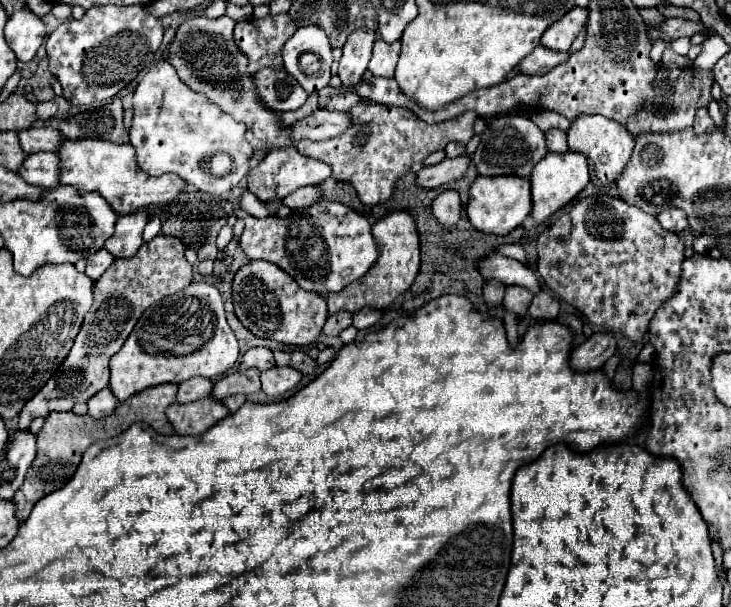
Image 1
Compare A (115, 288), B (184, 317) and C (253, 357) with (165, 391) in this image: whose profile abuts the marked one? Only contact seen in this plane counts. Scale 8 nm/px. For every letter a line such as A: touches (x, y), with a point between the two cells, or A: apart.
A: touches (57, 411)
B: touches (147, 388)
C: apart

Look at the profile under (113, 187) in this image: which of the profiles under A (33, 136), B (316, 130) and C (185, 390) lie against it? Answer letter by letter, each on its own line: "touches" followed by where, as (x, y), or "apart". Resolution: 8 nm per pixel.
A: touches (59, 144)
B: apart
C: apart

